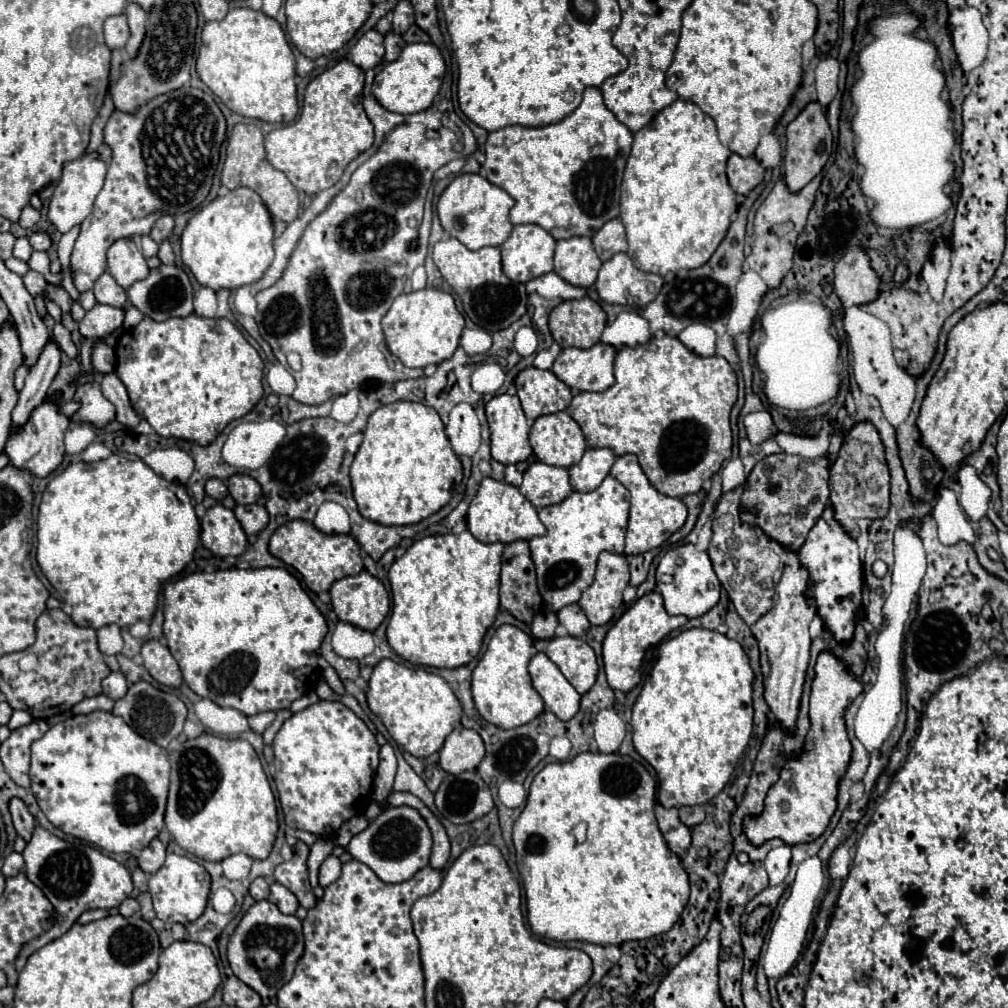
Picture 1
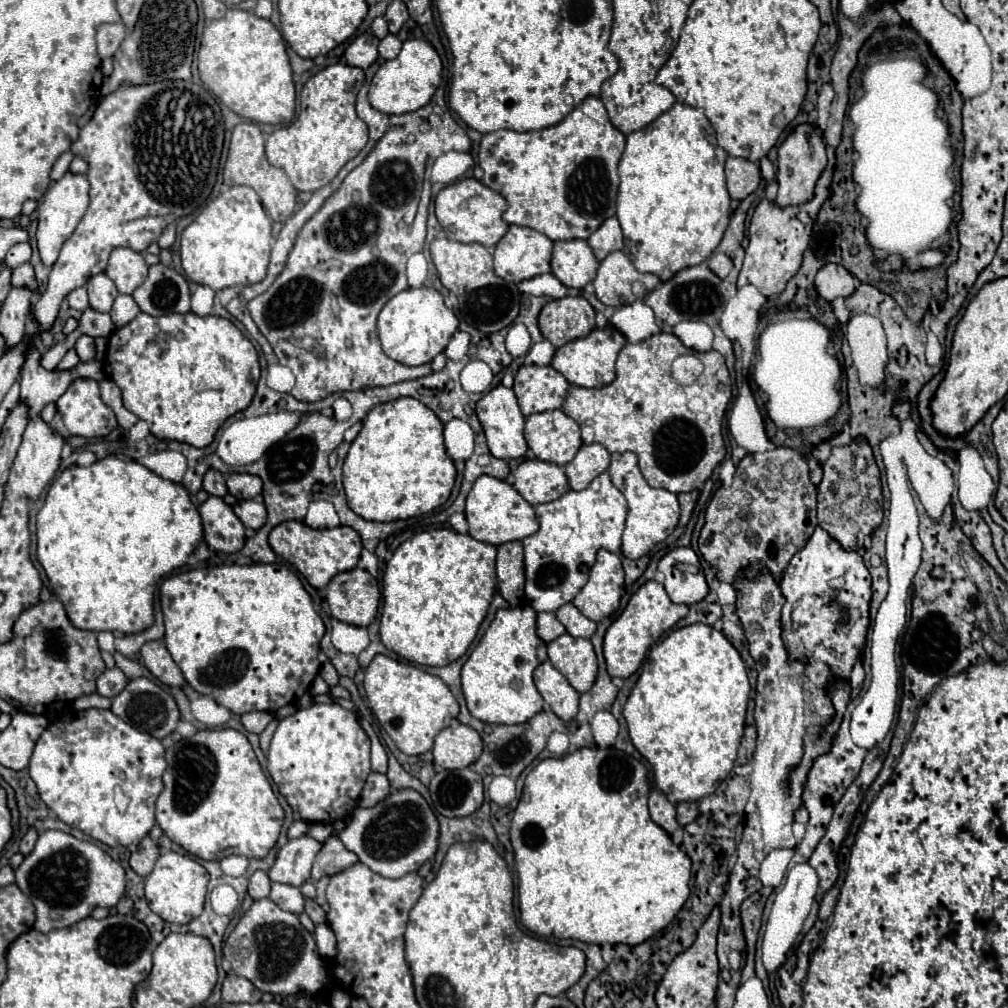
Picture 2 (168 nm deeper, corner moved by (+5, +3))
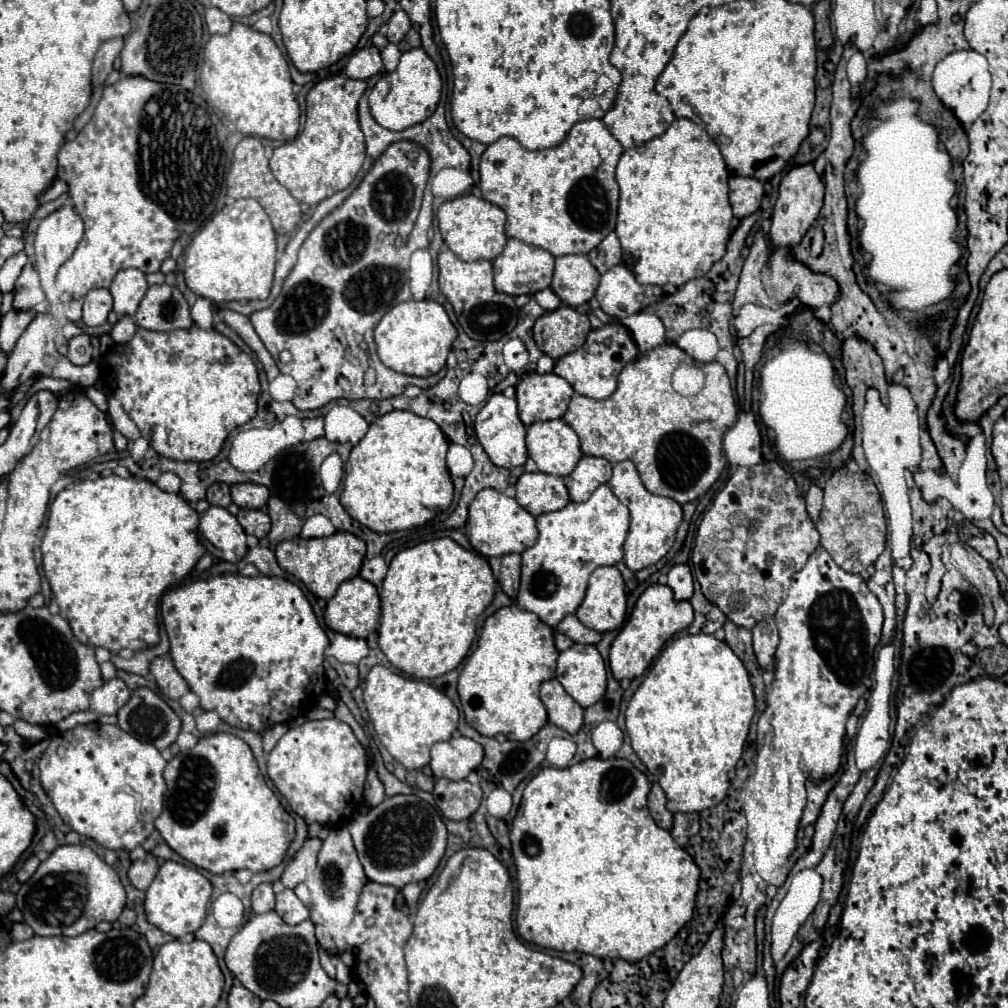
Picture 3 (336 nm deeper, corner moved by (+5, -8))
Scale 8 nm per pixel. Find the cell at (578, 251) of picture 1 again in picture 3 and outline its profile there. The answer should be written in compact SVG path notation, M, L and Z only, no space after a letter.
M564 255L556 259L552 291L570 307L580 307L592 299L600 273L586 255Z

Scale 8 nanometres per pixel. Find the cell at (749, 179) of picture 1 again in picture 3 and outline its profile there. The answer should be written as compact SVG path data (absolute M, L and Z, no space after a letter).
M730 177L730 205L736 219L758 211L764 197L764 183L752 177Z

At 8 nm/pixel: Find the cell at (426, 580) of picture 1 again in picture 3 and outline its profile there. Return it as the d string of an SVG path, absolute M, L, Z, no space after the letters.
M450 537L424 541L396 553L390 561L388 573L382 585L382 619L378 629L378 643L388 661L402 673L416 679L440 677L462 663L466 657L474 633L478 615L492 603L496 589L496 579L488 565L488 559L464 549Z

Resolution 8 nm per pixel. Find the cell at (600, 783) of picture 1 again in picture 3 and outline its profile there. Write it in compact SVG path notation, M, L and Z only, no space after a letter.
M586 759L572 767L556 769L556 767L544 767L536 777L532 777L524 789L520 809L512 821L512 857L516 867L517 883L517 909L515 914L516 930L522 940L535 944L540 948L553 949L562 952L578 952L594 957L612 957L612 959L624 959L630 963L638 963L652 951L664 947L690 919L694 913L694 901L698 893L698 881L700 881L700 869L696 867L694 859L674 841L674 837L658 827L648 811L648 797L650 783L642 771L638 771L628 759Z

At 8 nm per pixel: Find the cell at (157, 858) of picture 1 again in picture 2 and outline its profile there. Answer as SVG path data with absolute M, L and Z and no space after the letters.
M146 836L146 838L138 844L138 850L132 852L132 856L130 856L130 866L132 866L132 870L134 870L136 874L148 876L148 874L152 872L154 864L156 864L158 856L160 856L158 844L156 844L150 836Z

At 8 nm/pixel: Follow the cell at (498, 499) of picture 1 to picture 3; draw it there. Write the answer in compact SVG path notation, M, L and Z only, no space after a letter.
M482 489L474 501L470 503L470 517L466 523L468 539L474 551L478 551L484 557L502 557L508 553L522 553L524 549L532 547L536 543L536 519L524 511L516 499L506 497L504 493L496 489Z

